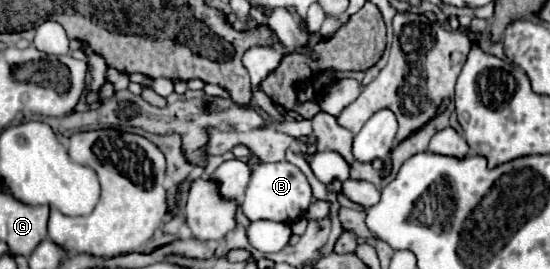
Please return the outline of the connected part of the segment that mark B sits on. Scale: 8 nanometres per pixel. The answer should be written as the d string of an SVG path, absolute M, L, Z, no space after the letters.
M286 160L274 164L256 164L252 168L252 178L246 188L246 198L242 202L242 212L252 220L272 220L282 224L292 224L298 220L312 202L312 190L302 174L302 170Z

